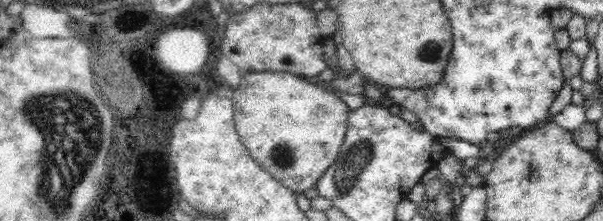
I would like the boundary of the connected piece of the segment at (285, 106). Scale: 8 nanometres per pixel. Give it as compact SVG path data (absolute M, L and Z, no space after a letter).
M251 72L244 74L232 95L235 125L241 143L261 167L283 187L298 194L314 188L323 172L340 154L349 128L351 109L333 90L317 87L290 72Z

